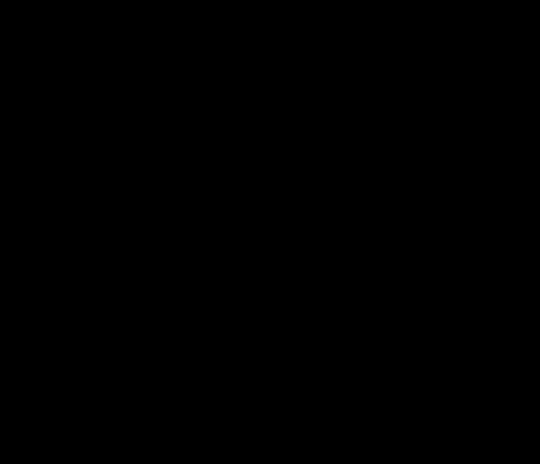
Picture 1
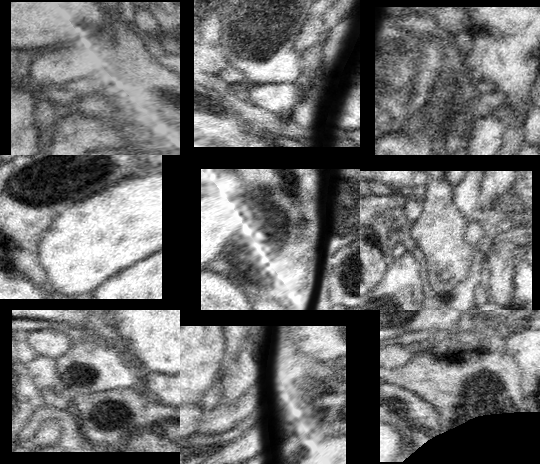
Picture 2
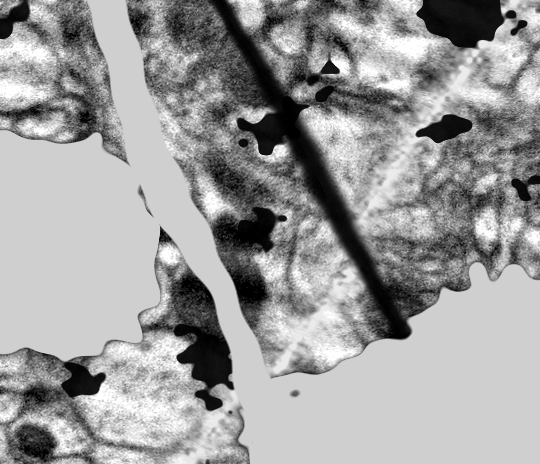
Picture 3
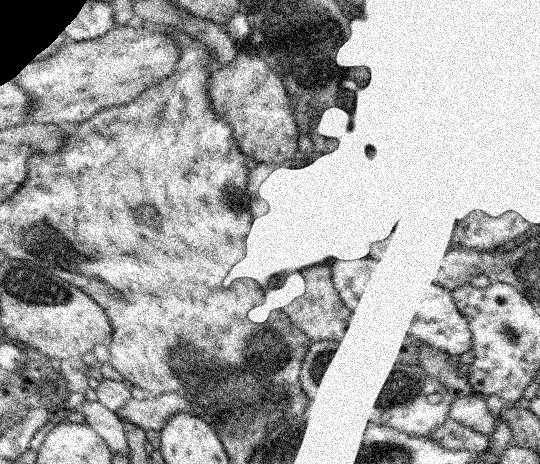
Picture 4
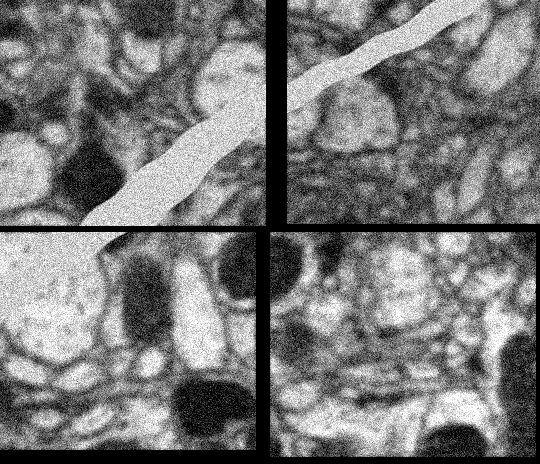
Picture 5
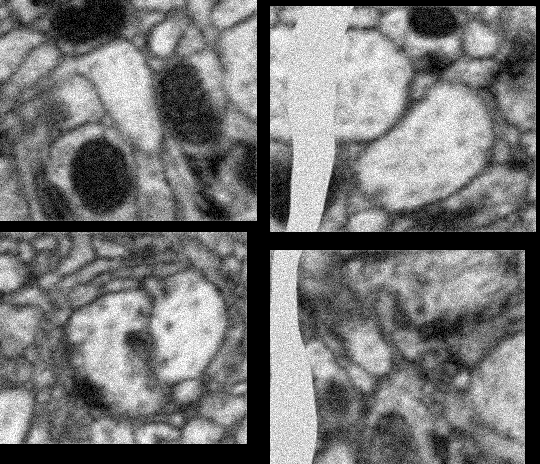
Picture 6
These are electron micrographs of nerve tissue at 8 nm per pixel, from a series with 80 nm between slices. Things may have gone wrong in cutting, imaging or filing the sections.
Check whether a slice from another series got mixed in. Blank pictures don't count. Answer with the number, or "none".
4

